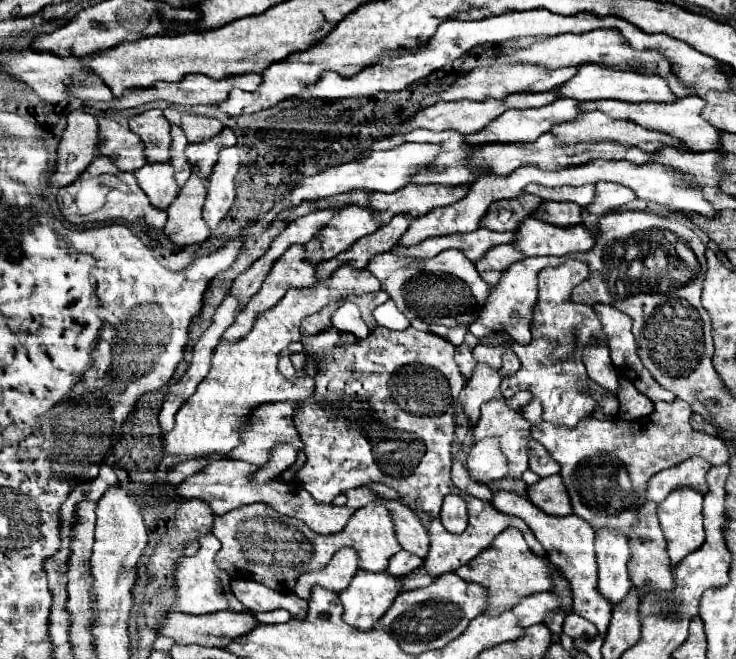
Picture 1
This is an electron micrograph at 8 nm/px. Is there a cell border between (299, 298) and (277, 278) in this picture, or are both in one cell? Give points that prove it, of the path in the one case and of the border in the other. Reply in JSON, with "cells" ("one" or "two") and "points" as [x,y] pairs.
{"cells":"two","points":[[270,309],[271,306],[276,305],[284,297],[287,290],[291,289],[291,286],[312,286],[319,279]]}

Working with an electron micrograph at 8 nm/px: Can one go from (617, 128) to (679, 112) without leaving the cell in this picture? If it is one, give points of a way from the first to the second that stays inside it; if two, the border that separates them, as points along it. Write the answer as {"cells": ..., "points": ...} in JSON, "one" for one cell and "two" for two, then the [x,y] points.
{"cells":"two","points":[[596,111],[607,113],[613,118],[629,119],[634,121],[634,123],[638,123],[638,125],[646,126],[648,129],[672,134],[681,141]]}

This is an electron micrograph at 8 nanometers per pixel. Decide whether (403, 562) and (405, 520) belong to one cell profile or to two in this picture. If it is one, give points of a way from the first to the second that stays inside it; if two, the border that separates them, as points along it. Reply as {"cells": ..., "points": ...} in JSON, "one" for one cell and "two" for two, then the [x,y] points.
{"cells":"two","points":[[402,550],[406,550],[408,553],[417,555],[419,558],[422,558],[424,560]]}

